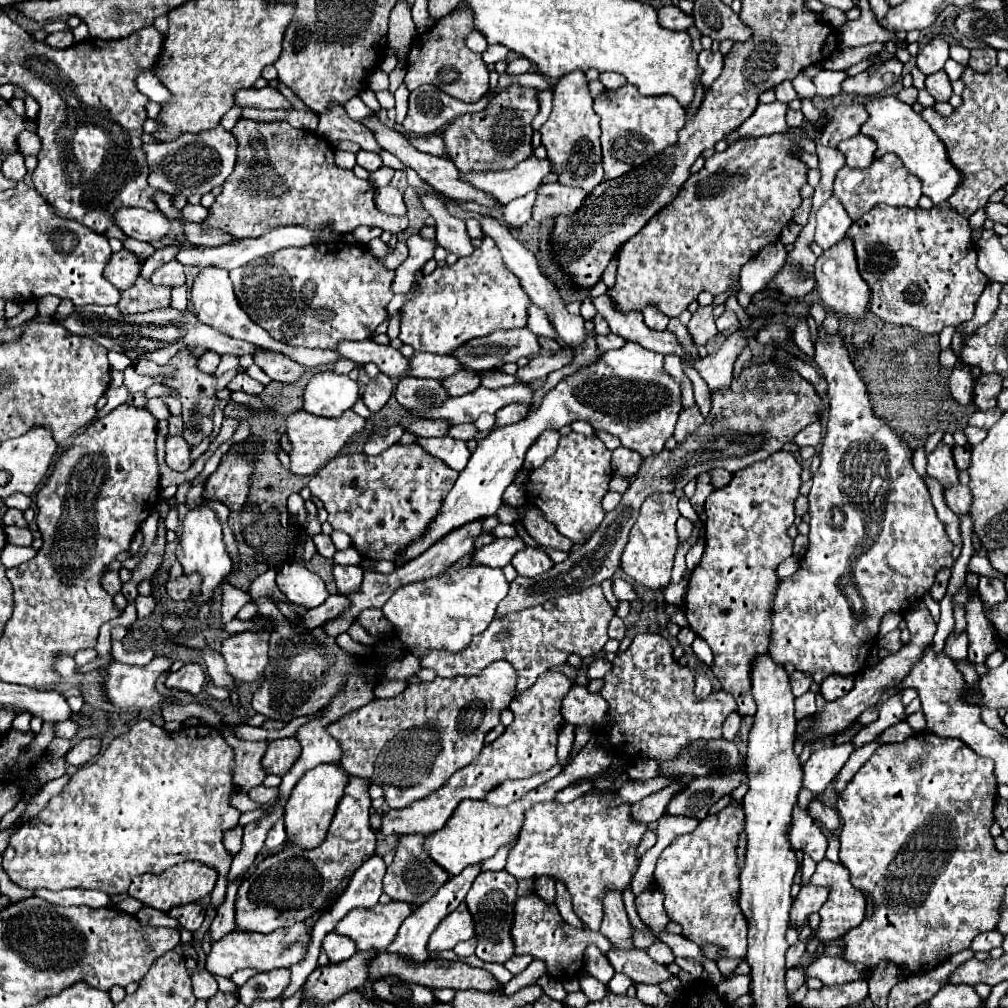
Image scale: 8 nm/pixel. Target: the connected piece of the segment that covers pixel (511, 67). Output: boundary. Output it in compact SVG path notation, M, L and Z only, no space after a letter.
M516 58L516 60L512 60L512 62L508 62L508 68L506 68L506 74L524 74L524 72L528 72L532 68L532 64L530 64L530 60L526 60L526 58Z

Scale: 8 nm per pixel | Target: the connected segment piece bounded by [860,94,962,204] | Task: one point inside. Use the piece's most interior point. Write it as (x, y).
(894, 126)

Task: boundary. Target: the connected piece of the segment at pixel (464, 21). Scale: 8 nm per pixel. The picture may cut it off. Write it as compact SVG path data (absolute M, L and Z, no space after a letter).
M458 8L448 16L440 18L432 30L416 36L412 40L412 46L406 58L406 78L404 78L406 88L412 92L422 84L432 84L462 102L478 102L490 90L488 66L484 64L480 54L470 52L466 48L464 38L466 34L470 34L470 30L472 30L470 10Z

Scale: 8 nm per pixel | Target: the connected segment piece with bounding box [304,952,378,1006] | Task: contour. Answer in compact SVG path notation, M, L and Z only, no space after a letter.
M356 952L340 964L318 966L306 980L304 998L312 1006L326 1006L338 996L368 986L368 968L378 952Z

